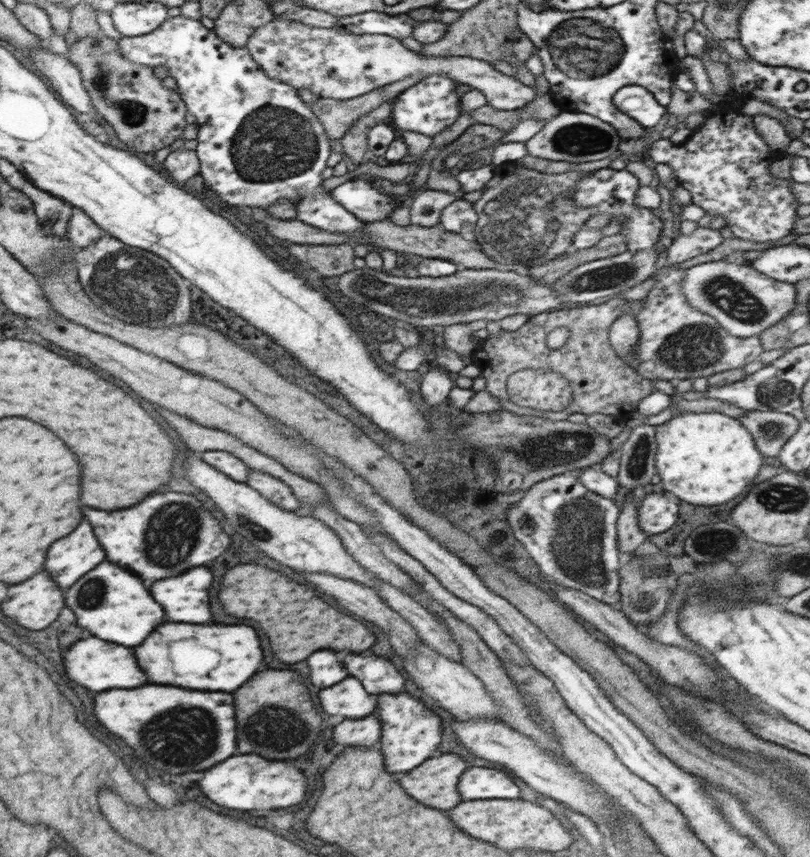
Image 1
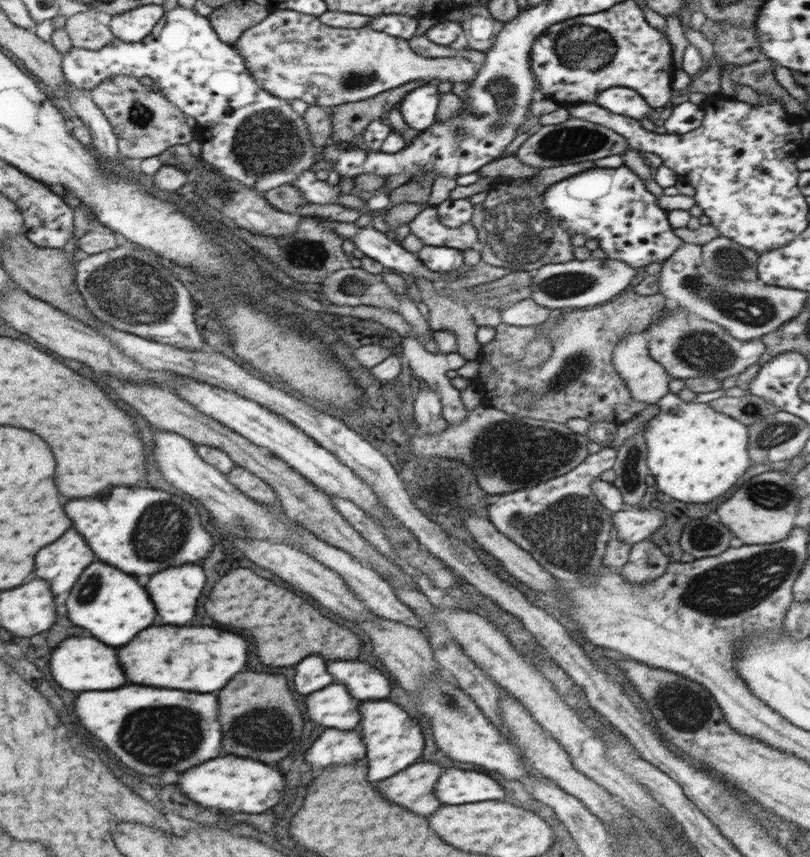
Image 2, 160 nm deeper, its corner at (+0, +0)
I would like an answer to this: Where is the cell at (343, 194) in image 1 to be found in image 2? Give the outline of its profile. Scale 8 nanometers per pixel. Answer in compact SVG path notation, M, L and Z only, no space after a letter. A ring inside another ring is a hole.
M301 172L291 184L299 191L303 199L314 204L332 204L340 198L339 186L332 186L326 181L317 180L314 172Z

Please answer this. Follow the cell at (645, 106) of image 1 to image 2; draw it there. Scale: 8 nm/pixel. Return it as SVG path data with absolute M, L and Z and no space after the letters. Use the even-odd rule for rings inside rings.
M613 86L599 92L595 103L614 114L621 114L641 121L652 109L635 90L628 87Z

